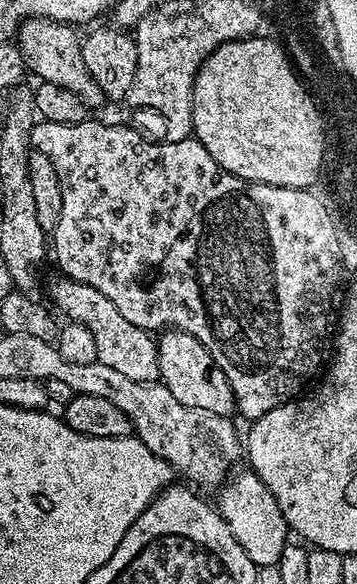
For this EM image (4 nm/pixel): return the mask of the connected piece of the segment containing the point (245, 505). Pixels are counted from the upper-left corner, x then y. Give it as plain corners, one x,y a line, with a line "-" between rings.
243,468
239,474
231,473
221,487
222,495
216,501
216,509
222,519
230,526
232,536
248,552
248,560
254,562
255,567
275,565
280,552
288,543
288,527
268,488
262,479
256,477
253,470

